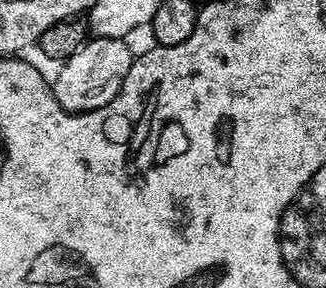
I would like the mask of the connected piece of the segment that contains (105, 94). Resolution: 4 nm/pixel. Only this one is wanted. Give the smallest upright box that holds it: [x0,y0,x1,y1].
[51,37,135,111]

